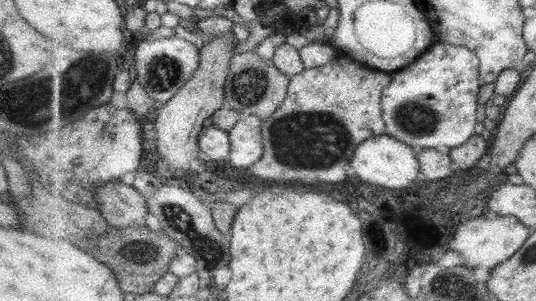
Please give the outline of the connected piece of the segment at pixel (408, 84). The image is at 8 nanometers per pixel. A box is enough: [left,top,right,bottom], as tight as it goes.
[383,43,482,151]

